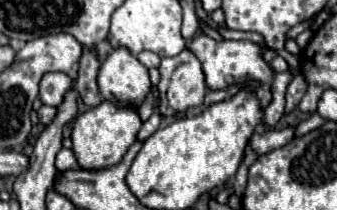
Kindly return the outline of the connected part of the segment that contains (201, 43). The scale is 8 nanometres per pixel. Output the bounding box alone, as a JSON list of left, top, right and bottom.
[189,35,273,107]

